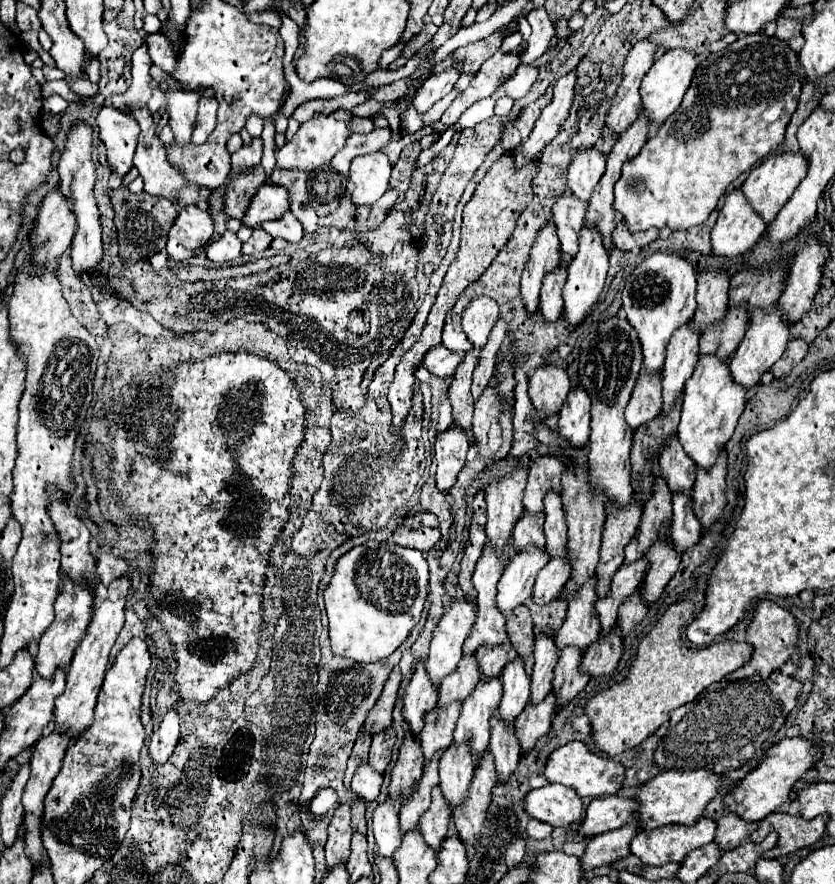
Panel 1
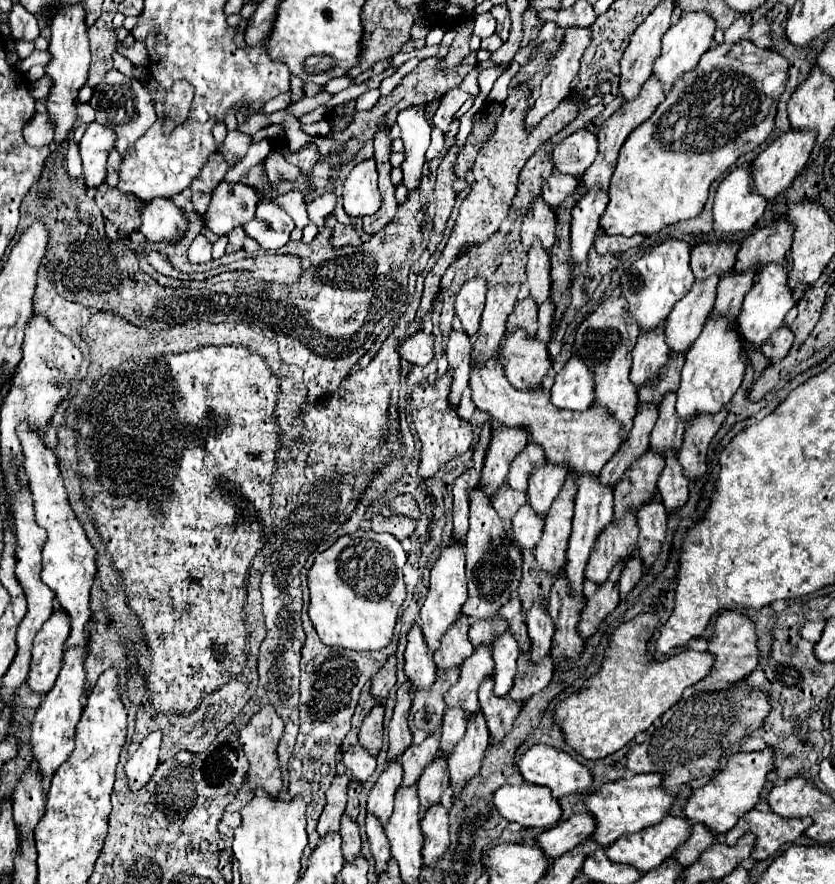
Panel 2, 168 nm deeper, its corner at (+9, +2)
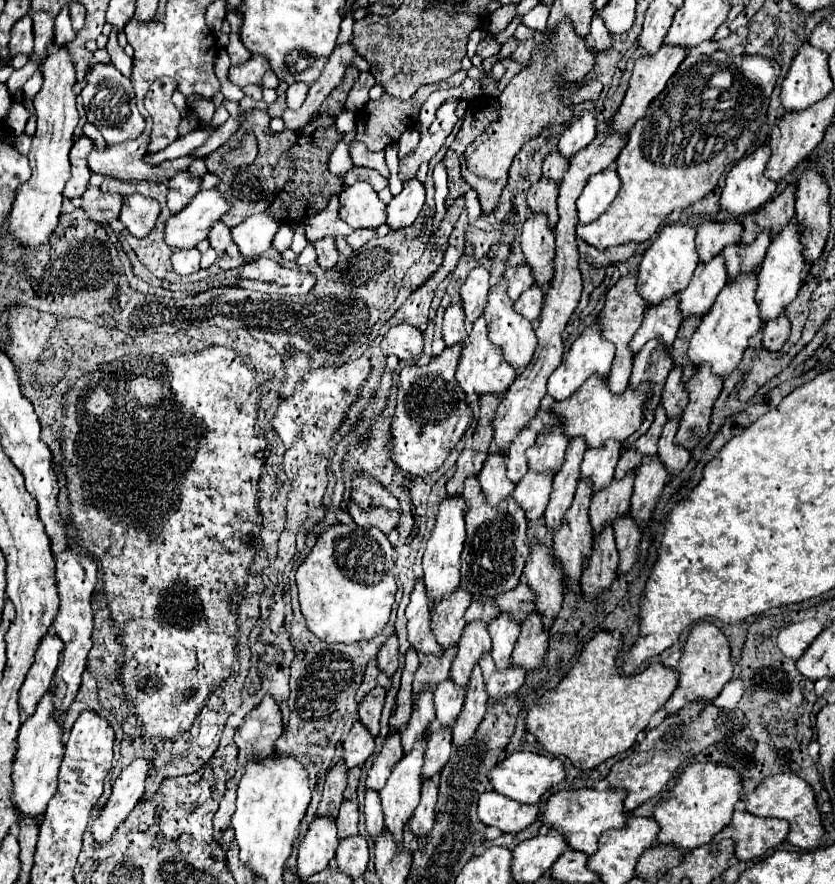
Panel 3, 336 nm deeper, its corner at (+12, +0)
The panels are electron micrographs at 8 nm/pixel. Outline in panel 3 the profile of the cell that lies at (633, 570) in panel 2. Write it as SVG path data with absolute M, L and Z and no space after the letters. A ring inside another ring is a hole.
M630 515L618 519L614 523L614 535L616 535L616 547L620 551L620 573L628 573L632 565L638 559L638 545L640 545L640 529L634 525Z

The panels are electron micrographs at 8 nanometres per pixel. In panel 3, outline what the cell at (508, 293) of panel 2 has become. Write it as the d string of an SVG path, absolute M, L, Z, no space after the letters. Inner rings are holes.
M526 263L504 271L502 279L504 279L506 285L508 285L506 293L508 293L508 297L510 297L512 301L516 301L516 297L518 297L524 289L528 289L528 287L534 285L534 277L530 277L530 269L526 269Z

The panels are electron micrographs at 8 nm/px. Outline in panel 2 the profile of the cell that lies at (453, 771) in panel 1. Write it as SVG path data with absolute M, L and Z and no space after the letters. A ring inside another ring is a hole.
M447 707L443 715L443 727L441 727L441 751L449 755L457 741L463 737L467 725L467 713L461 707Z

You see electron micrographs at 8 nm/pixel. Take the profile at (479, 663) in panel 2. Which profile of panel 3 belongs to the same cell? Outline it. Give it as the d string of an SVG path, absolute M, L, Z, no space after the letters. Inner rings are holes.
M482 621L468 623L462 633L462 641L458 643L458 655L456 655L452 671L450 671L452 681L466 689L470 683L474 665L480 661L480 657L484 653L490 653L490 649L492 649L492 641L486 631L486 625L482 625Z

